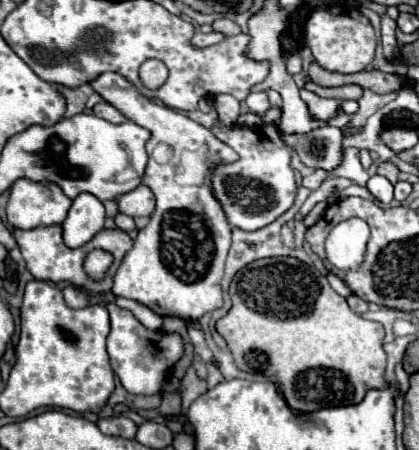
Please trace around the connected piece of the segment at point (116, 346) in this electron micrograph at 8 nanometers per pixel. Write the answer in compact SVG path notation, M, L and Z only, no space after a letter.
M115 302L105 304L111 316L111 332L107 338L107 352L111 358L111 368L119 376L123 388L131 394L153 396L161 394L161 386L165 384L173 364L183 356L183 340L179 332L165 330L147 330L131 310L119 308Z

